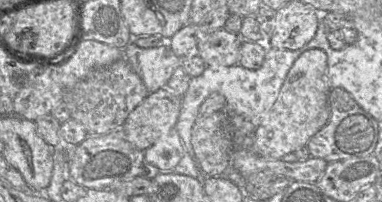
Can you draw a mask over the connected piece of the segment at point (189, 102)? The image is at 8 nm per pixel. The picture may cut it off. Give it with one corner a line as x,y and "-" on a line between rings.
268,48
267,51
266,51
266,54
265,54
265,58
264,58
263,64
262,64
262,66
259,69
251,70
251,69
247,69
247,68
245,68
245,67
243,67
243,66
241,66
239,64
233,65
233,66
211,65
211,66
208,66
200,76
191,77
191,80
190,80
190,83
189,83
189,87
188,87
186,93
181,98
180,115
179,115
177,124
175,126
177,132
178,132
178,134
179,134
181,140
182,140
183,147
184,147
185,151
188,154
187,153
184,154
184,156
182,157
182,159
180,160
178,165
174,168
174,172
177,173
177,174
188,175
188,176
191,176
191,177
194,177
194,178
198,178
198,179
202,179
203,176
204,176
202,174
202,169
200,169
200,163
198,162
198,159
196,158
196,156
194,154
194,149
193,149
192,142
191,142
191,132
192,132
192,128
193,128
193,125
194,125
195,121
199,117
199,108
200,108
201,104
203,103
203,101
207,97
209,97
213,93
219,93
219,94
222,94
226,98
226,105
225,105
225,110
224,111
226,111
226,113
229,115
230,124
231,124
231,115
240,115
240,116
244,117
245,119
247,119
248,121
250,121
257,128
260,125
263,117
268,113
268,111
271,109
271,107
274,105
275,101
277,100
278,95
280,93
280,89
281,89
281,87
282,87
282,85
284,83
284,80
285,80
285,78
286,78
290,68
292,67
293,63
305,51
307,51
307,50
302,51
302,48
297,49
297,50
289,50
289,49
281,49
281,48

